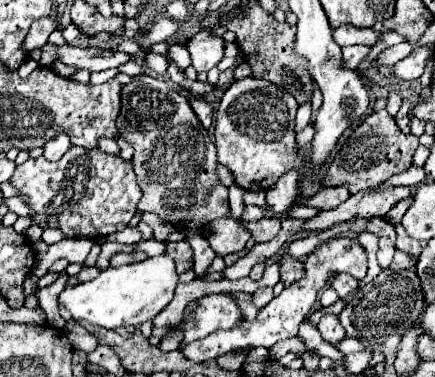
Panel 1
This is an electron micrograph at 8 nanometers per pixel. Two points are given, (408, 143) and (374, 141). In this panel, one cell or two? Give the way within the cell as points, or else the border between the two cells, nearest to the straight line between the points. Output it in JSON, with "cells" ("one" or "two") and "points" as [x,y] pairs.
{"cells":"one","points":[[391,140]]}

